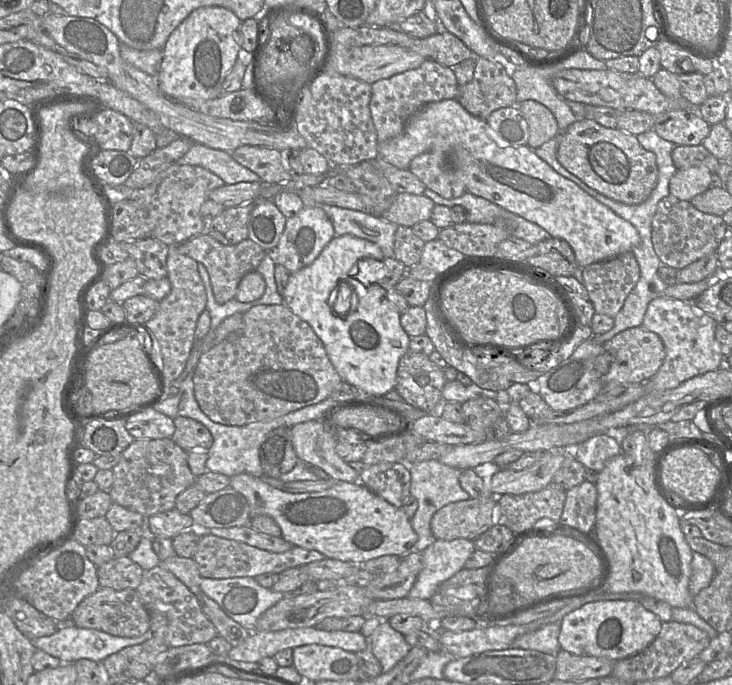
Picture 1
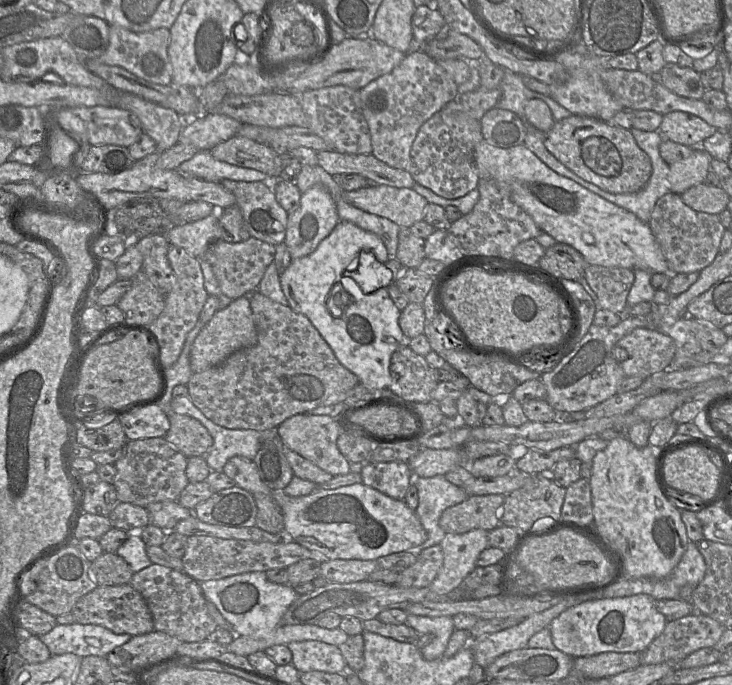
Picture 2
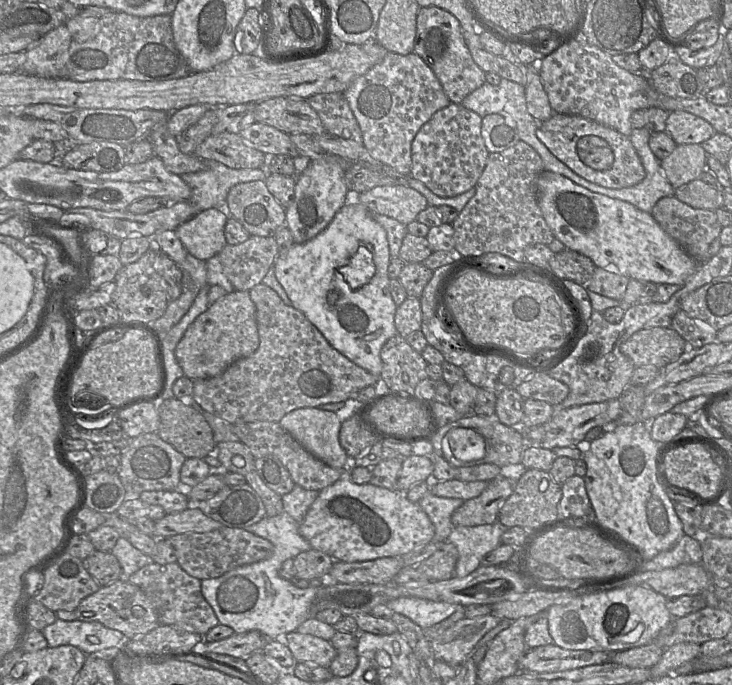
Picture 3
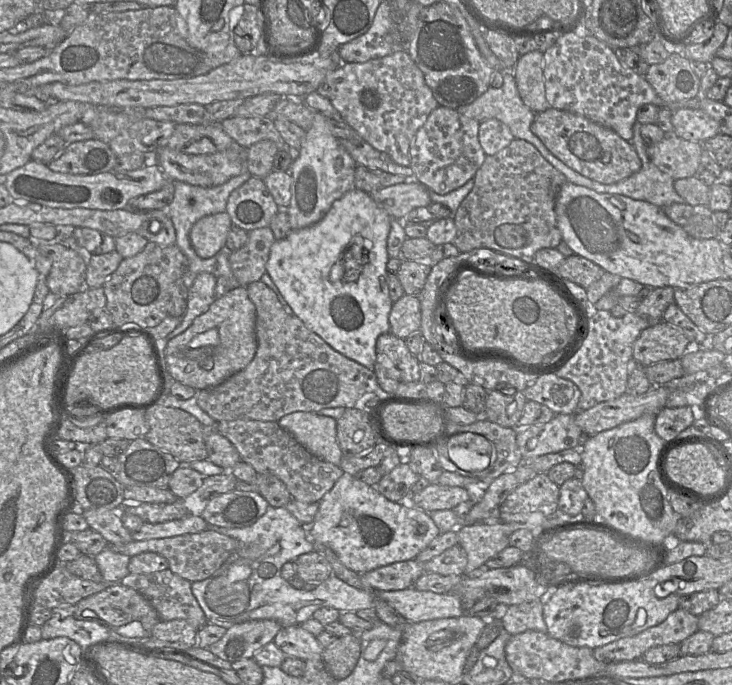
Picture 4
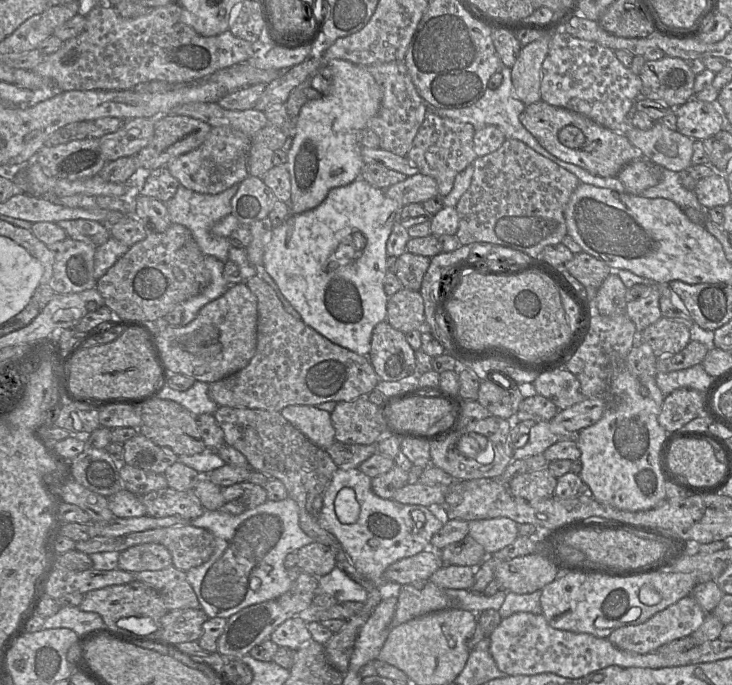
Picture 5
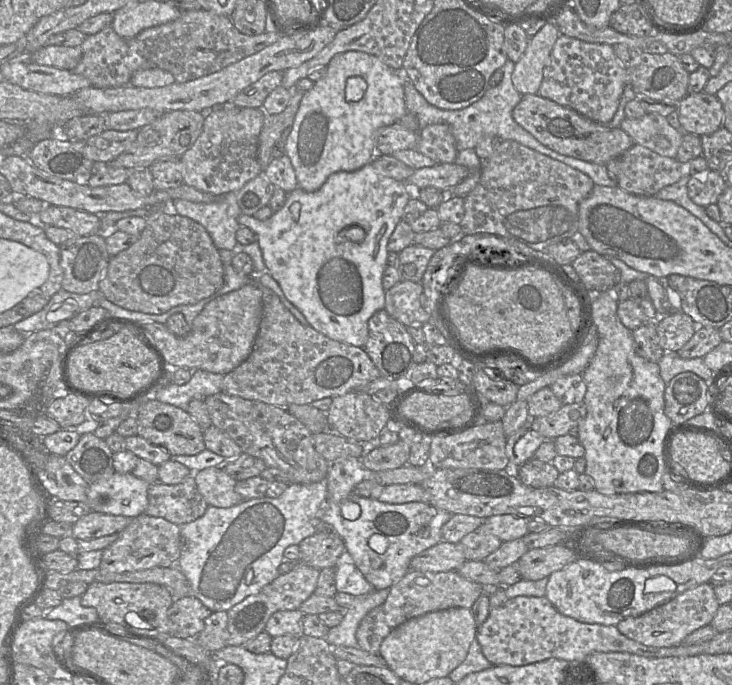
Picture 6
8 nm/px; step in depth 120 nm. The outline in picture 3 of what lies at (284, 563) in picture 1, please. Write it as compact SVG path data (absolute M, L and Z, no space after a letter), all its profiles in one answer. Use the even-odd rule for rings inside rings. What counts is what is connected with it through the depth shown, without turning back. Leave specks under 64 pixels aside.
M227 526L203 533L177 534L167 539L175 550L176 563L190 576L199 580L217 578L238 566L265 560L274 551L273 544L267 539L243 528Z

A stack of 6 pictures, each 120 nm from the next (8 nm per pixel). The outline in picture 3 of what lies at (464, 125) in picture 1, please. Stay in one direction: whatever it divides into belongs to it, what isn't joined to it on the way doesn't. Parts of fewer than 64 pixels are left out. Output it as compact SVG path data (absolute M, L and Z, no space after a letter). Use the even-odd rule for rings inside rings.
M544 170L537 180L538 204L554 237L567 249L589 257L596 267L630 279L655 284L683 285L698 263L671 238L653 216L629 202L610 198Z

